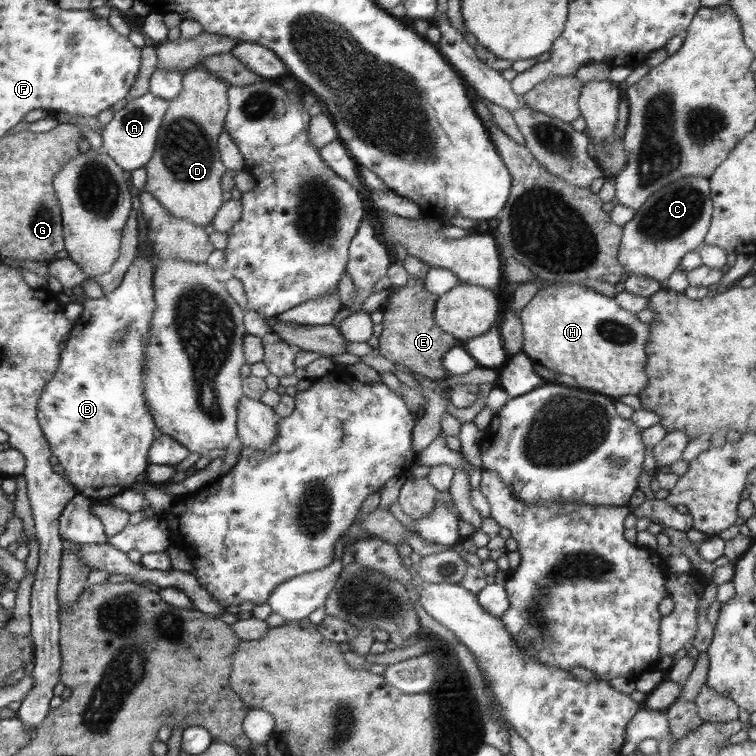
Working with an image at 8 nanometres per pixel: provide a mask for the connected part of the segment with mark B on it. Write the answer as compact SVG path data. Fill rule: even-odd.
M146 239L139 242L133 260L129 263L119 286L109 294L82 301L82 314L69 331L65 350L61 351L56 373L40 394L37 410L40 426L48 441L52 455L63 467L61 475L77 493L93 498L94 502L111 498L133 484L135 476L147 466L148 450L152 446L153 423L151 411L146 407L141 390L144 346L151 332L151 318L155 309L151 265L155 253Z

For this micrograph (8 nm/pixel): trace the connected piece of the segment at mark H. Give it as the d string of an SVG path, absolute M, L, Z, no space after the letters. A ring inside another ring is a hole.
M575 283L553 284L538 290L520 311L520 321L523 323L523 349L537 369L543 372L545 368L567 374L577 380L583 389L599 393L606 397L627 396L640 392L648 384L645 368L648 362L646 344L648 342L649 326L621 307L614 297L601 296L589 286Z

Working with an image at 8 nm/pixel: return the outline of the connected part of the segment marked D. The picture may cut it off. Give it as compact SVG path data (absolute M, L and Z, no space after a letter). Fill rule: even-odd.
M194 67L186 70L182 75L182 86L179 95L167 102L167 111L161 120L161 127L157 132L157 140L155 151L149 162L143 168L146 171L146 183L142 190L153 195L156 201L168 211L169 215L176 216L179 219L187 219L189 223L196 226L207 226L213 221L220 210L223 202L223 192L221 192L220 178L225 173L226 168L219 162L219 154L217 154L217 134L221 132L223 126L223 118L227 117L227 98L225 96L227 86L219 82L217 78L213 78L211 73L203 72L203 68ZM175 120L187 120L191 124L195 124L197 128L189 128L195 132L183 132L181 128L175 128Z

